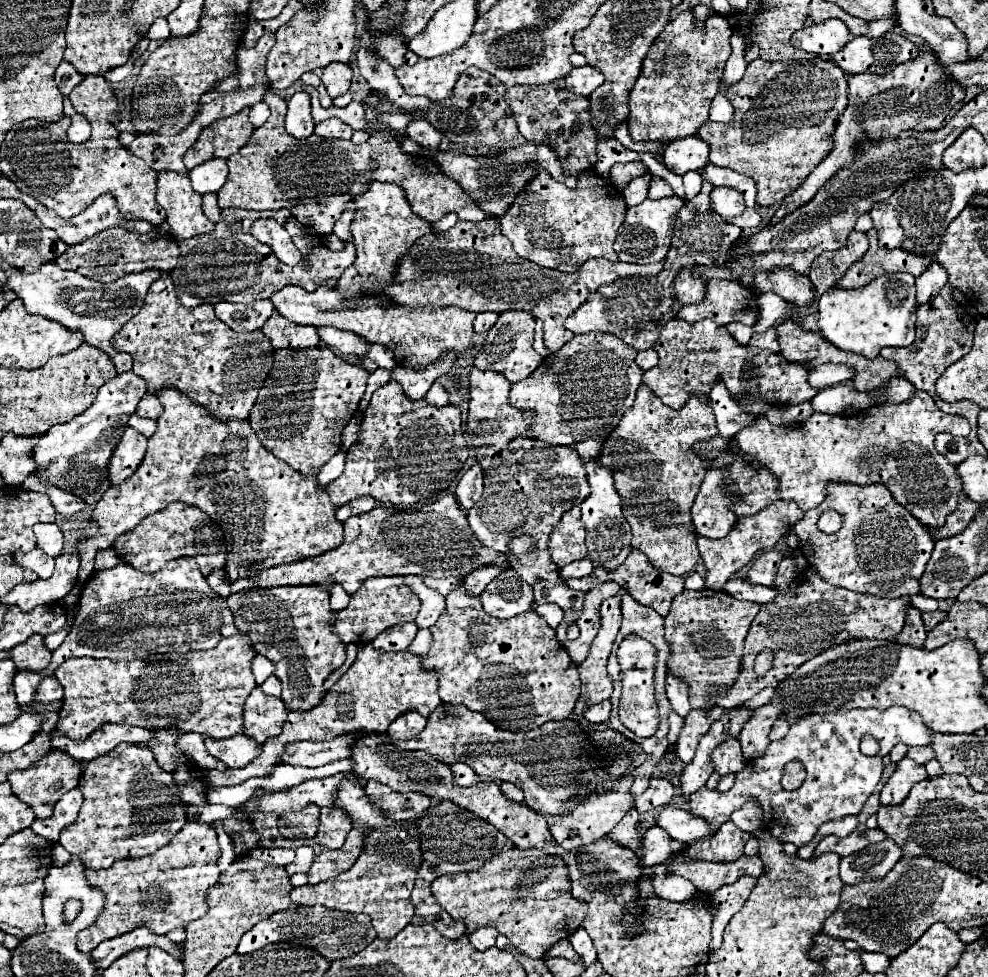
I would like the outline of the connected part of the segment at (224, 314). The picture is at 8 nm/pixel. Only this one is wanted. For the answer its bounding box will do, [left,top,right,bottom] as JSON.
[214,299,274,332]

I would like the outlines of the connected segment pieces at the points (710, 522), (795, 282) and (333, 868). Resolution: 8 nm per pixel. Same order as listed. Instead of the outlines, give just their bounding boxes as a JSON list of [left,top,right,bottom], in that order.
[[692,466,742,538],[754,268,816,308],[308,830,362,884]]

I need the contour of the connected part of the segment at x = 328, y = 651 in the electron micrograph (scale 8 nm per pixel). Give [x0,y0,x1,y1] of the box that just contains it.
[226,586,346,710]

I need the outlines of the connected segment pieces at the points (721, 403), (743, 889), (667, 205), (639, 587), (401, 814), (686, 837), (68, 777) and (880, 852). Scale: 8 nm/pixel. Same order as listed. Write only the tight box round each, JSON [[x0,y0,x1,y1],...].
[[710,380,754,438],[710,876,756,954],[614,196,684,264],[566,550,684,616],[366,780,430,820],[656,808,712,844],[8,750,82,818],[840,838,902,884]]

